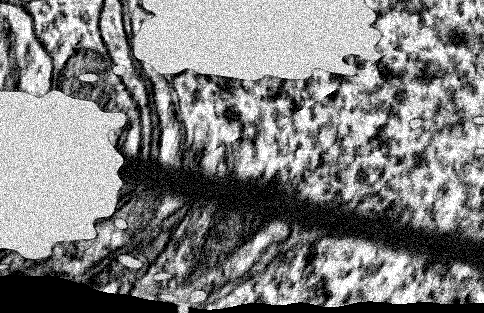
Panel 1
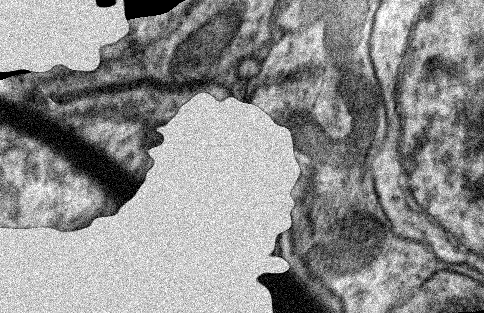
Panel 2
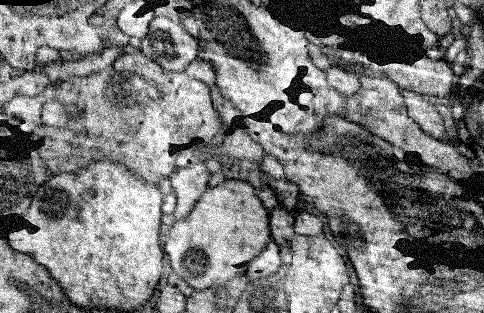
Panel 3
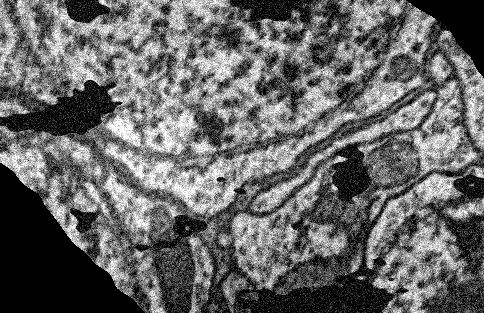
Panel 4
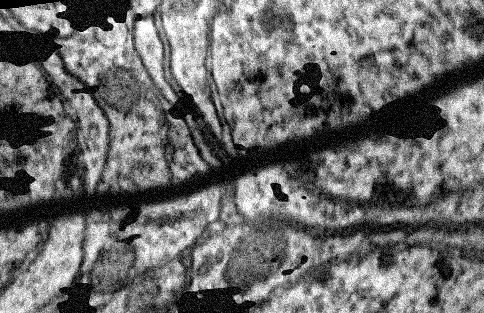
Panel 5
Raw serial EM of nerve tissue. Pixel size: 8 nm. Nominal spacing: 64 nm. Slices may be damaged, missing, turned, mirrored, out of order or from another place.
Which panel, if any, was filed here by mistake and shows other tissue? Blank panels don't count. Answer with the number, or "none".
3

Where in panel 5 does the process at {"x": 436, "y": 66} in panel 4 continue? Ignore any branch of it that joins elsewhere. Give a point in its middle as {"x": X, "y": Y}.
{"x": 143, "y": 6}

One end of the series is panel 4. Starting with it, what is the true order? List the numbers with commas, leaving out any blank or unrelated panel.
4, 1, 2, 5

